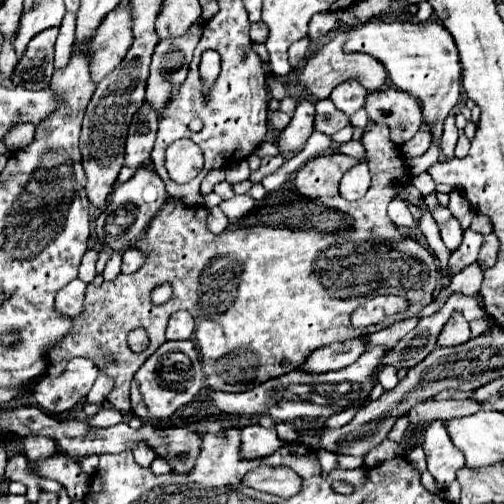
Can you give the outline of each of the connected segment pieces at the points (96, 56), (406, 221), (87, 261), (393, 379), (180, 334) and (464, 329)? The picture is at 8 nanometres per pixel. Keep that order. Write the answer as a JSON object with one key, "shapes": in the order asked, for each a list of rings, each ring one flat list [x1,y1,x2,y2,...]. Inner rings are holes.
{"shapes":[[[121,4,103,20,103,26,99,26,99,34,95,34,89,46,93,82,101,82,115,66,119,66,119,62,123,62,131,44,131,6]],[[395,198,389,204,389,218,397,224,397,226,407,226,407,228,419,228,419,220,411,216,407,204,401,198]],[[89,250,87,256,83,256,83,262,81,262,81,268,79,268,79,280,83,282,91,282,95,278,95,260,97,260,97,252,95,250]],[[387,366,387,370,383,370,383,374,379,374,377,382,383,386,383,390,391,390,391,388,395,388,395,384,399,382,399,378,397,378,397,370,391,370,391,366]],[[185,310,175,312,167,324,167,340,189,340,193,336,193,330,195,324,191,314]],[[455,312,455,314,451,314,451,318,447,320,447,324,443,326,437,344,441,344,441,346,457,346,457,344,467,342,469,338,471,338,469,322,463,318,463,314]]]}

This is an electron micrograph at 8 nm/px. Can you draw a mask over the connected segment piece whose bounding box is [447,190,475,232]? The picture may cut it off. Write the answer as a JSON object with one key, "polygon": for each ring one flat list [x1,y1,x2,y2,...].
{"polygon":[[453,190,451,194,449,194,449,210,451,210,451,214,461,222,461,228,463,228,463,232,469,228,469,224,471,224,471,220,473,220,473,216,475,216,475,212,473,212,473,208,471,208,471,204,467,202,467,198,463,198,463,192,461,190]]}

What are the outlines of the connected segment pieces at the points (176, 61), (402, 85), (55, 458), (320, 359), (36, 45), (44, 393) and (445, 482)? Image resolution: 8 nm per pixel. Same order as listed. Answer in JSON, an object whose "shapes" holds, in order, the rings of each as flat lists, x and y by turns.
{"shapes":[[[203,20,195,22,183,36,169,36,159,40,151,58,147,78,147,102,163,114,171,90,177,90,187,78,193,50,201,38]],[[352,7,337,11,338,20,349,32,343,50,345,52,363,52,379,60,389,80,403,92,409,92,421,100,425,122,431,126,433,142,439,144,443,122,449,116,449,112,459,104,461,100,461,66,459,66,459,54,455,50,455,40,439,22,359,22,355,18]],[[55,452,53,456,39,460,39,462,29,462,29,468,41,476,41,478,51,478,63,484,71,496,71,500,83,500,89,490,91,476,85,474,79,466,77,458,71,458,63,452]],[[359,336,347,342,337,342,337,344,329,344,323,350,315,350,315,354,311,354,311,358,305,360,305,364,301,368,305,370,339,370,345,368,349,364,353,364,367,346,367,336]],[[43,30,43,34,37,34,23,58,17,62,13,70,13,82,17,86,23,86,27,90,43,90,51,82,53,74,53,54,55,54,55,40,59,30]],[[73,358,69,360,61,376,57,378,45,376,43,380,39,380,39,384,33,390,33,396,37,404,51,414,71,410,77,402,81,402,89,394,97,374,99,370,93,360]],[[439,420,427,426,423,450,427,456,427,468,441,486,449,486,455,480,457,470,465,466,465,456,455,448,445,424]]]}

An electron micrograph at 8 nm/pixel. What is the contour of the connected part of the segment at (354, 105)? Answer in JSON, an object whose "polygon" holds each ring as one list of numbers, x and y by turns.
{"polygon":[[347,80,343,84,339,84,333,92,331,92,331,100,339,110,345,110,347,116,355,114,359,108,365,106,365,98,367,98,367,90,357,82,357,80]]}

